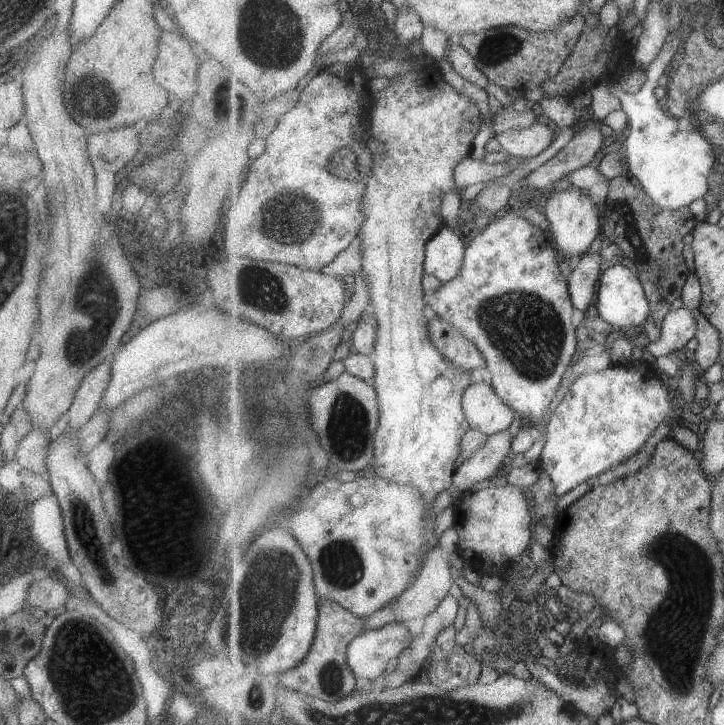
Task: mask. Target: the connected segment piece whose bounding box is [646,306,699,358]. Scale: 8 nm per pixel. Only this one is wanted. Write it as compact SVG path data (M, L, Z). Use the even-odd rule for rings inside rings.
M688 306L672 311L664 322L662 338L646 346L656 358L668 356L674 358L675 352L685 349L686 344L698 334L698 318Z

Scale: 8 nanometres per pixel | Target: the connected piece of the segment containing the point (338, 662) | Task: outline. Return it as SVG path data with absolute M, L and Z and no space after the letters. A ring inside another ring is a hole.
M322 598L320 612L320 626L318 636L308 658L298 666L284 674L280 674L280 682L285 688L293 689L305 695L320 697L328 702L338 702L348 698L358 688L358 676L352 672L348 662L350 644L362 633L366 632L366 622L369 618L360 618L330 598Z

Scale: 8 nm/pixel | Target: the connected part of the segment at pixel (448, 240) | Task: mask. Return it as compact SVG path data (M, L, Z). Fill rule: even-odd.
M444 226L427 244L427 273L435 275L443 283L456 280L464 270L468 247L458 231Z

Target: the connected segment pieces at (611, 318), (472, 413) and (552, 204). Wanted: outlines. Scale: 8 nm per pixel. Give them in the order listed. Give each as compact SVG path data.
M616 263L607 269L600 278L598 300L595 308L598 309L603 320L610 323L615 330L626 330L632 326L644 325L651 313L649 296L639 274L621 263Z
M490 382L472 384L464 395L464 409L474 429L489 436L508 430L514 424L516 409L506 404Z
M573 186L569 190L559 191L551 196L547 203L547 218L551 221L551 234L556 236L556 246L558 252L574 258L574 256L584 257L586 252L590 252L592 244L596 242L602 233L604 208L600 203L594 203L590 194L582 192L582 188Z

